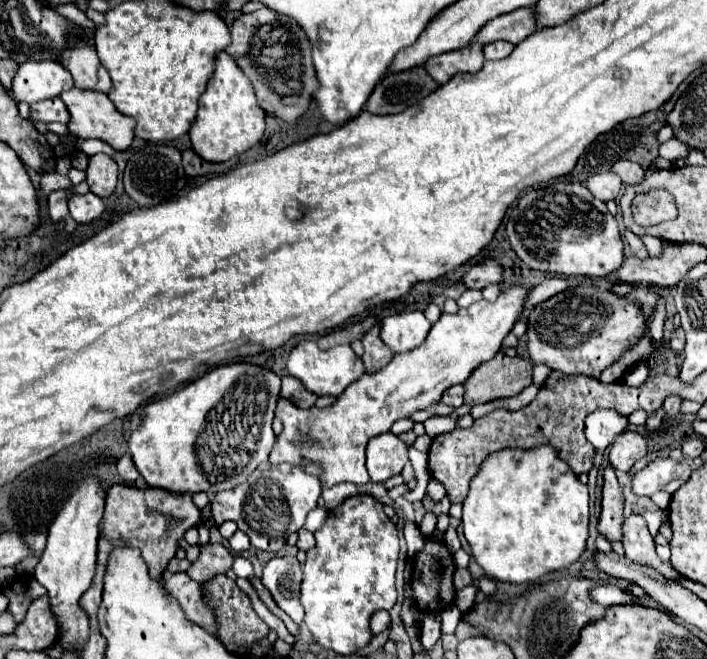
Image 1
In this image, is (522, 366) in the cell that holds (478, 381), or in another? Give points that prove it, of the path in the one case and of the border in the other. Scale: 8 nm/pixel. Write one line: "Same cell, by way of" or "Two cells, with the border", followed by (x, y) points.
Same cell, by way of (511, 378), (514, 376)

